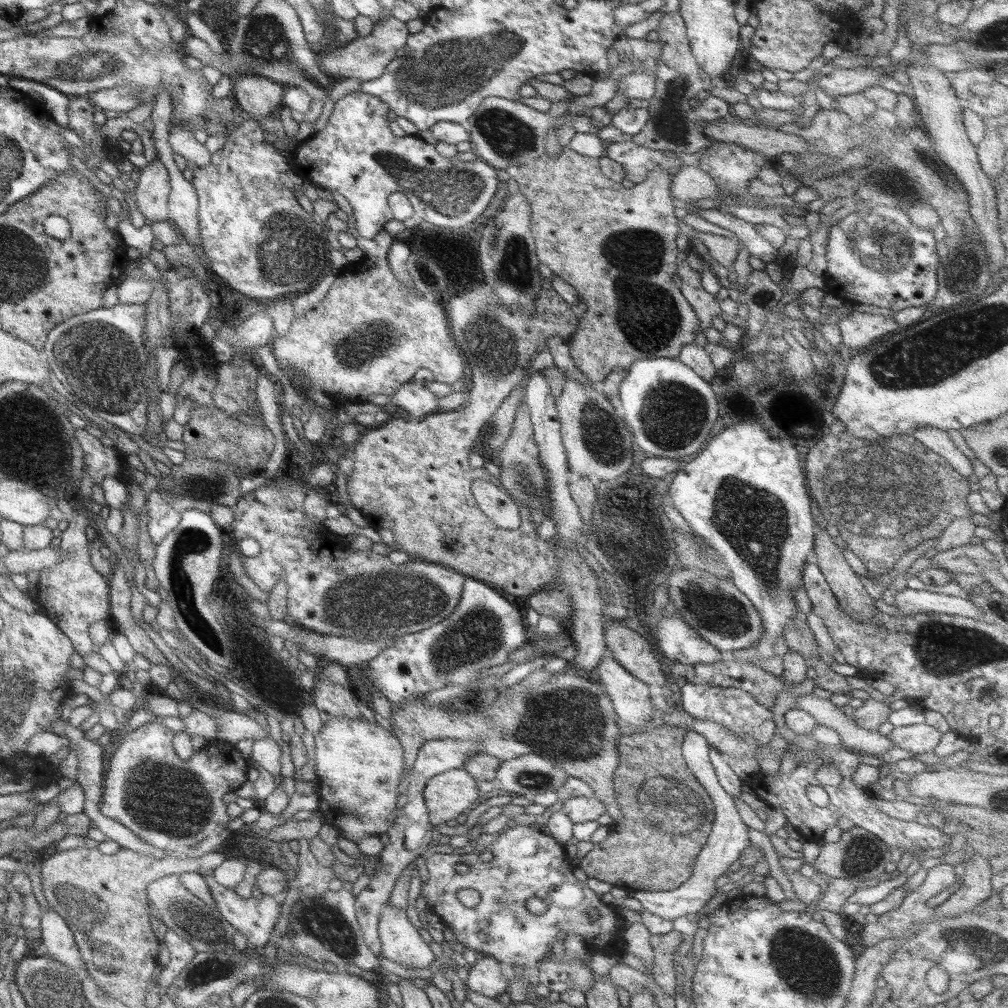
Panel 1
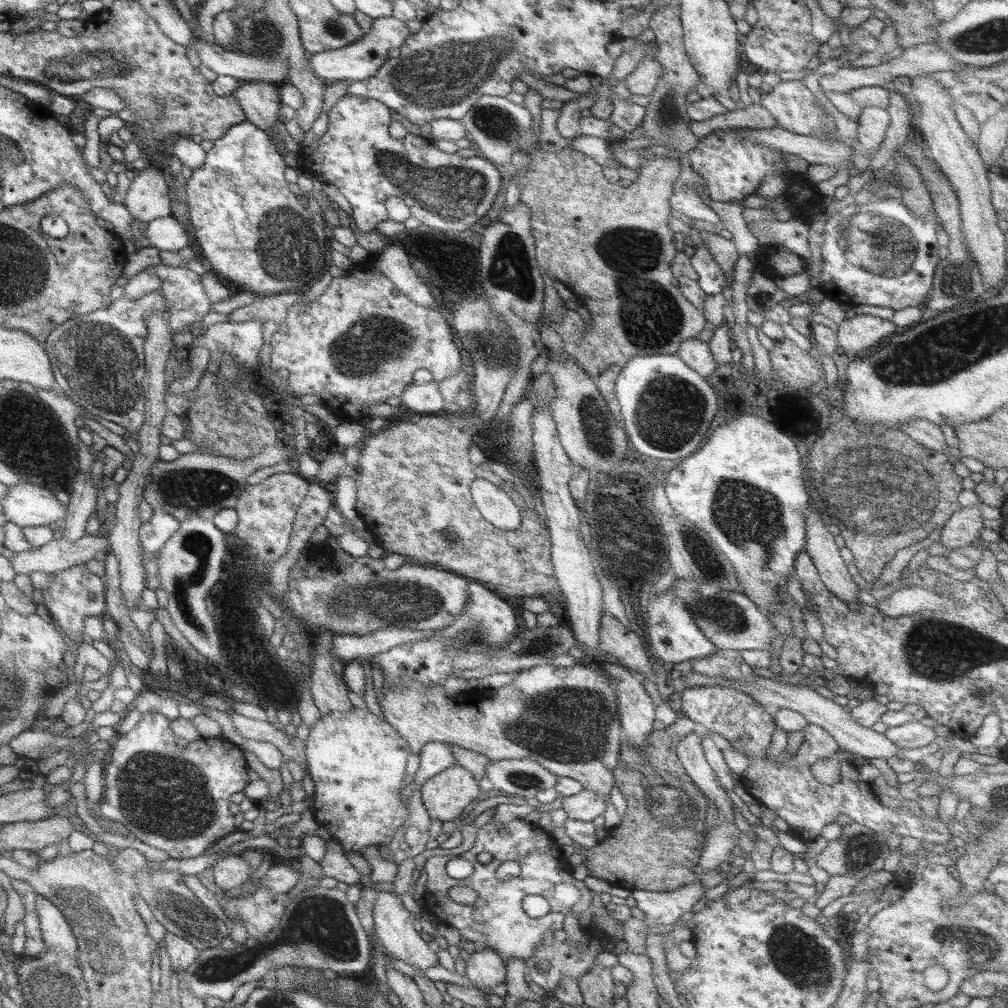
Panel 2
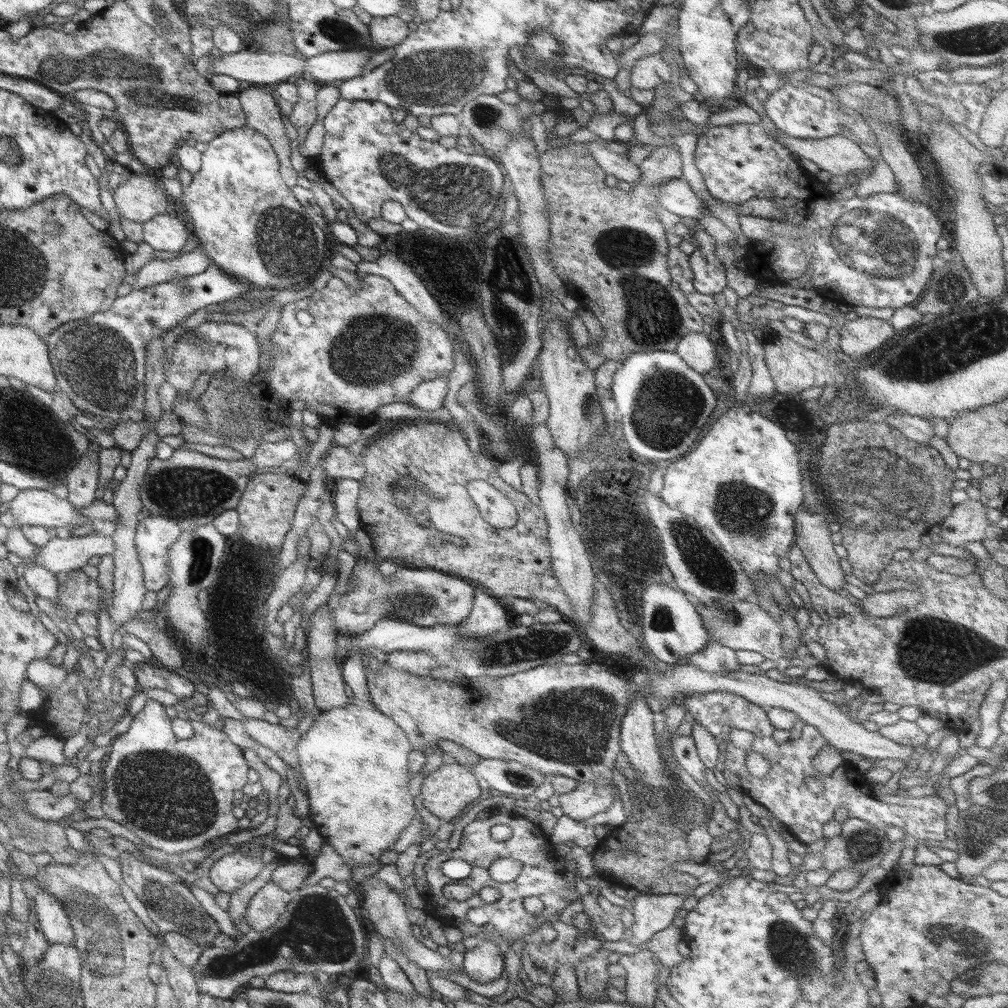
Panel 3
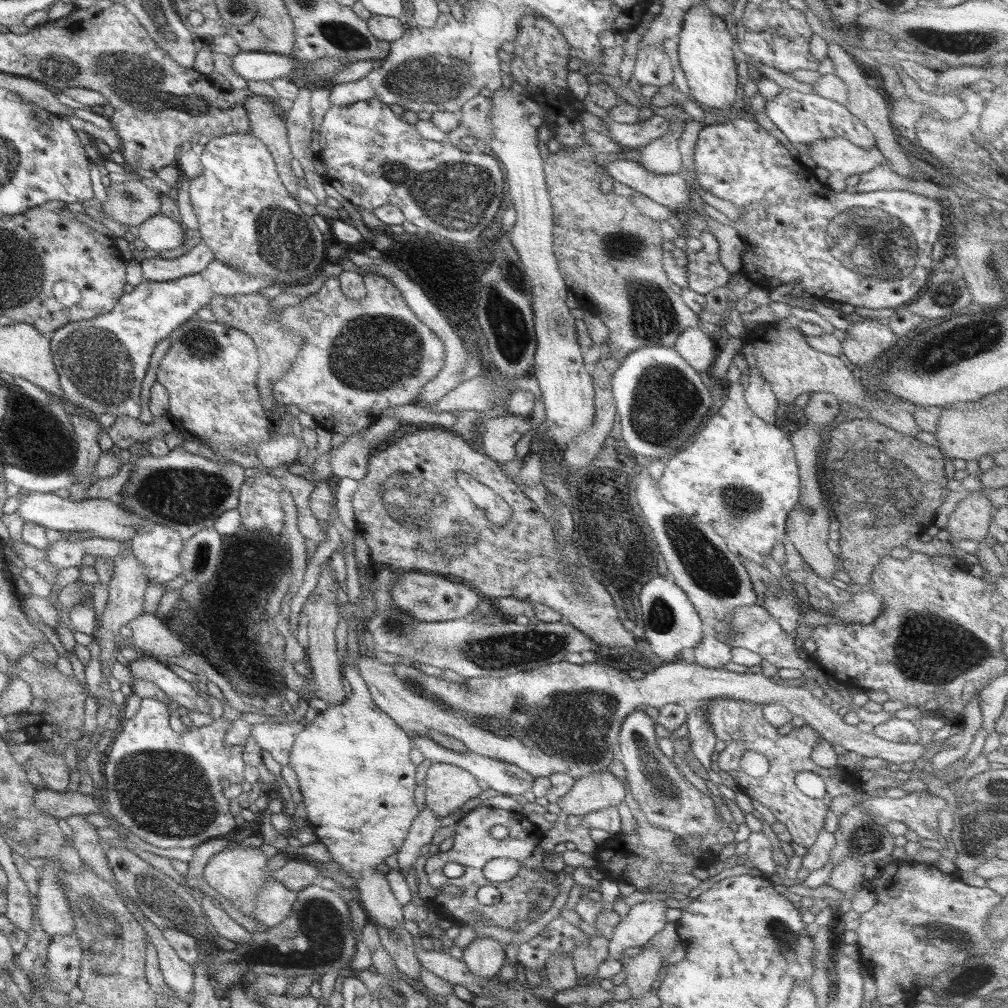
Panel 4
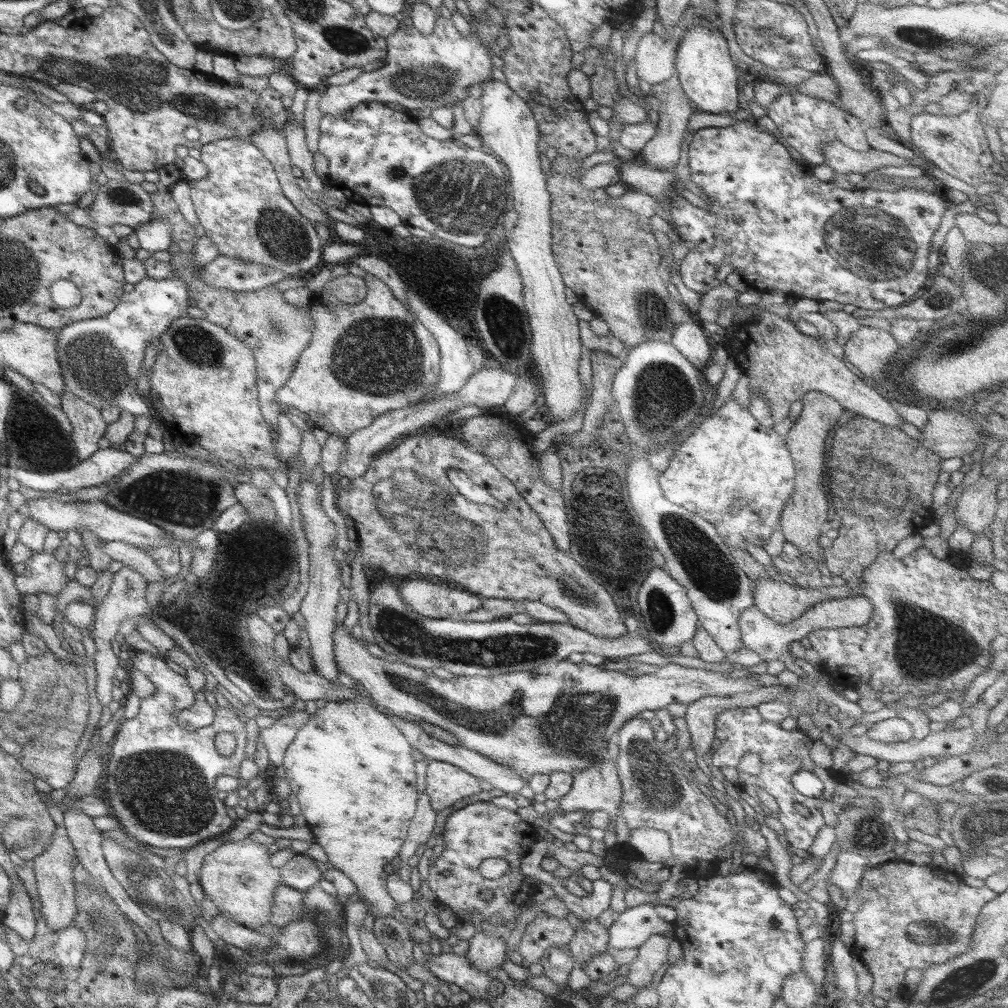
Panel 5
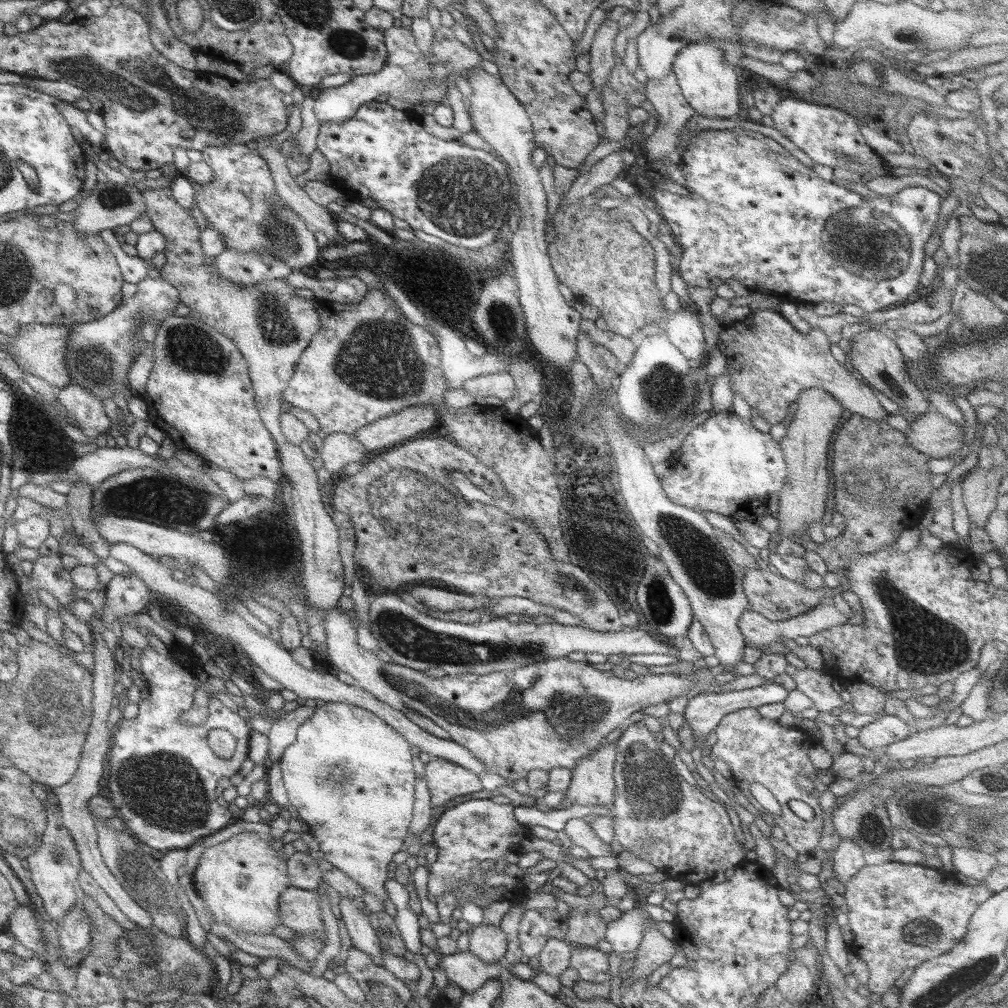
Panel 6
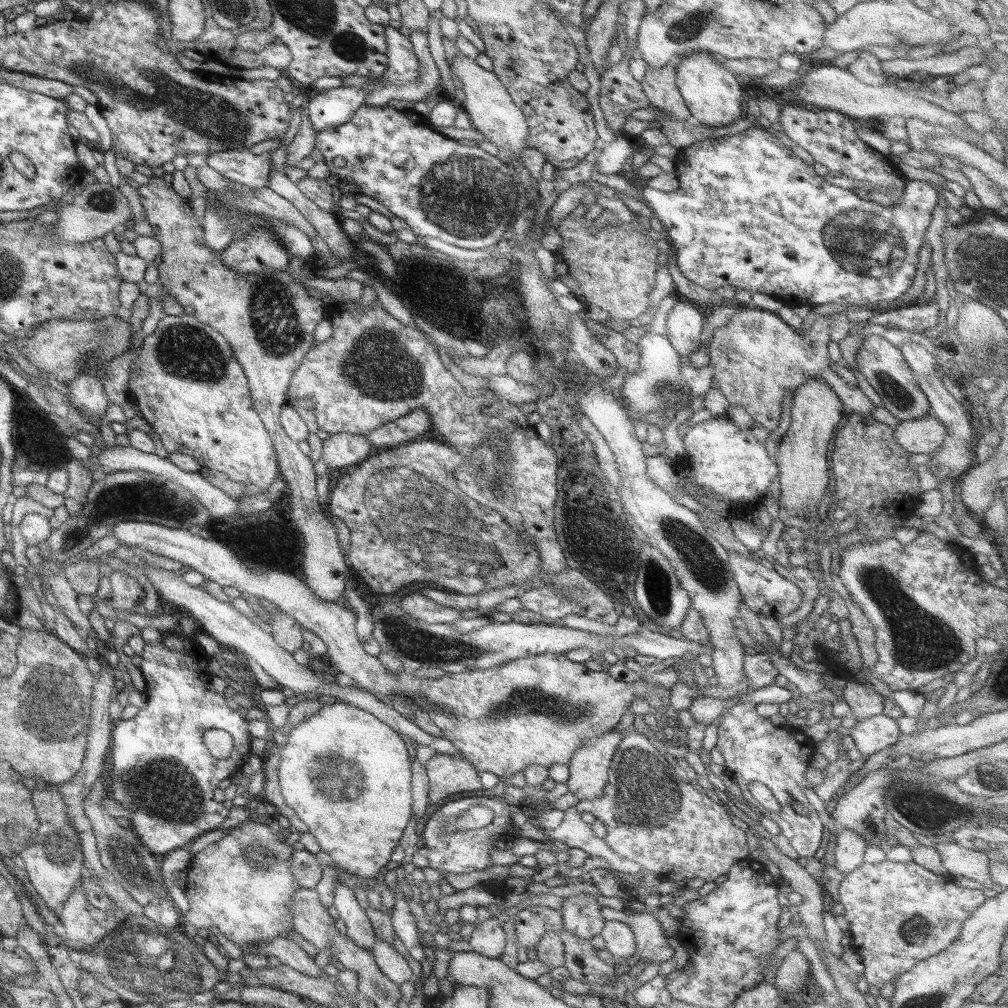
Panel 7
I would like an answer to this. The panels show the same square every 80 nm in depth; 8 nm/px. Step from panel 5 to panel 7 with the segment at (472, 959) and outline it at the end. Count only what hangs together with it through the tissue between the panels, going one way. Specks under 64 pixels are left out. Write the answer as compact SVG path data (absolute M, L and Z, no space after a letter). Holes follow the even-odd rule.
M499 916L477 923L467 939L471 952L487 959L498 959L506 943L500 923Z

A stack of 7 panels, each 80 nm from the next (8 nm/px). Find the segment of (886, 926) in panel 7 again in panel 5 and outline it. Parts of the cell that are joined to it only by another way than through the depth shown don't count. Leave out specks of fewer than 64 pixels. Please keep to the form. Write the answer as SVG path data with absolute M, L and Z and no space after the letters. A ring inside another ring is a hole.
M895 860L864 870L857 888L847 895L863 899L861 909L854 912L851 919L855 931L852 935L853 944L863 952L855 956L865 964L865 968L872 976L873 984L870 990L872 996L887 1001L899 994L903 985L903 974L907 968L927 970L931 965L943 964L968 950L977 915L986 902L995 898L996 893L985 888L985 885L982 887L965 885L949 870Z

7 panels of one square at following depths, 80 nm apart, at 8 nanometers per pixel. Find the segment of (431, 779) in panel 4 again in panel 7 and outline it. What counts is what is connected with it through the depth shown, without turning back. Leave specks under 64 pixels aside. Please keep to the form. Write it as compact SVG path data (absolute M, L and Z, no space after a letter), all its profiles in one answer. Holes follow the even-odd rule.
M433 754L424 764L428 778L428 803L437 806L451 794L480 789L477 771L462 757Z

